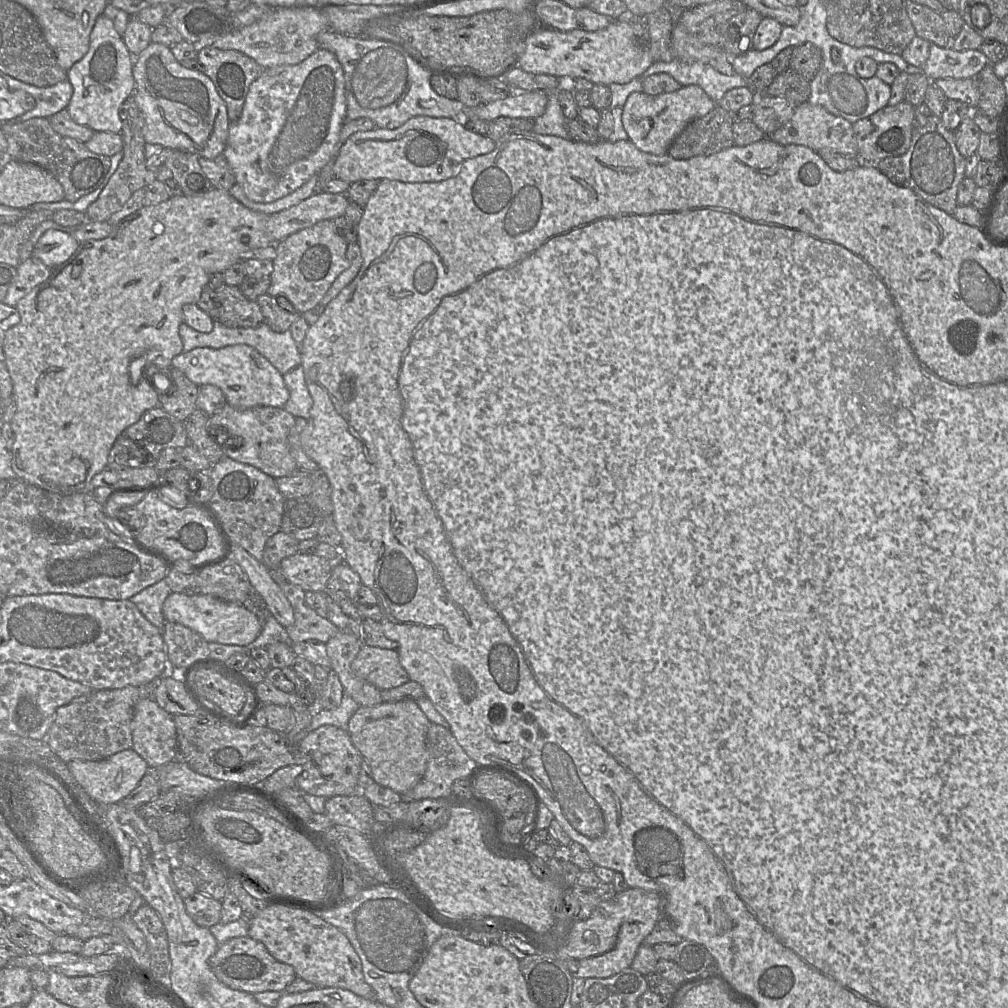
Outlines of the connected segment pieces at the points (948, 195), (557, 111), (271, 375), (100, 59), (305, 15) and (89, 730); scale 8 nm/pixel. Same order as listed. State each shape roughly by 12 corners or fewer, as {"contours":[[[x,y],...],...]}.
{"contours":[[[915,107],[907,152],[875,165],[953,215],[965,178],[954,133]],[[546,91],[544,113],[532,132],[570,139],[557,91]],[[245,344],[182,352],[172,368],[237,409],[284,408],[283,375]],[[100,15],[68,70],[72,120],[121,134],[134,60]],[[275,7],[249,26],[193,45],[236,50],[263,69],[319,48],[318,8]],[[160,678],[59,707],[46,741],[65,763],[132,748],[134,706]]]}

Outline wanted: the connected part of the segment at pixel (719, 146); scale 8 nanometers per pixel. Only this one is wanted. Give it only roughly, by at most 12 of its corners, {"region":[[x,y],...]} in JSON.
{"region":[[716,104],[667,154],[690,159],[734,146],[733,113]]}

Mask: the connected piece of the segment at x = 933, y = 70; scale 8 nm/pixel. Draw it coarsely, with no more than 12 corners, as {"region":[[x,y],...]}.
{"region":[[930,44],[921,67],[931,80],[974,78],[989,60],[980,49]]}

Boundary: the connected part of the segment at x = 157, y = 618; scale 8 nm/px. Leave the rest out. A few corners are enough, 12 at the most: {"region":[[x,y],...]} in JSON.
{"region":[[164,578],[129,600],[162,631],[172,591]]}

